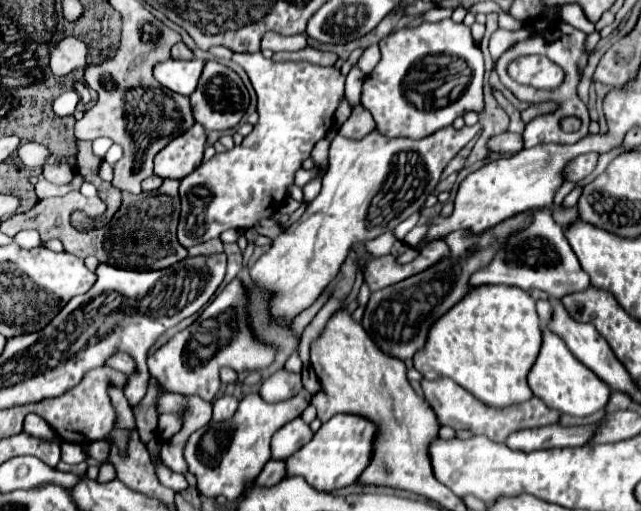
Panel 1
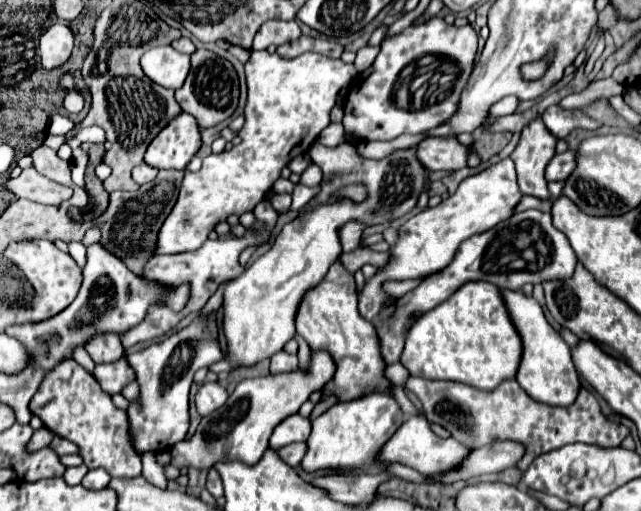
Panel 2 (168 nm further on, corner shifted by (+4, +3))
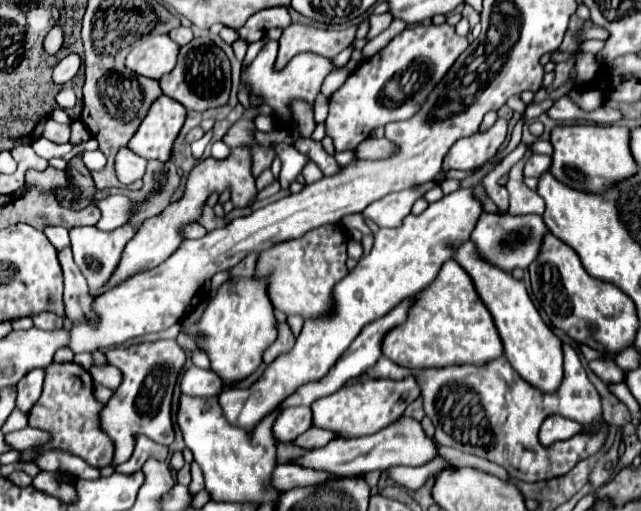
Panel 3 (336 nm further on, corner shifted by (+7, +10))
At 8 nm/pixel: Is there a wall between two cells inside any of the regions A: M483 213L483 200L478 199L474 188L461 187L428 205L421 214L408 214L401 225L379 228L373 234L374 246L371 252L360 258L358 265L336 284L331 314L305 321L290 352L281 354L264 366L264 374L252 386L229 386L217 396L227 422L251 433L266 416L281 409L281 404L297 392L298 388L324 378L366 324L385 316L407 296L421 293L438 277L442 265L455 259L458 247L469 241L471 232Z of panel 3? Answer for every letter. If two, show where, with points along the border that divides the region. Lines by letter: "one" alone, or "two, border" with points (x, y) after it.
A: one

